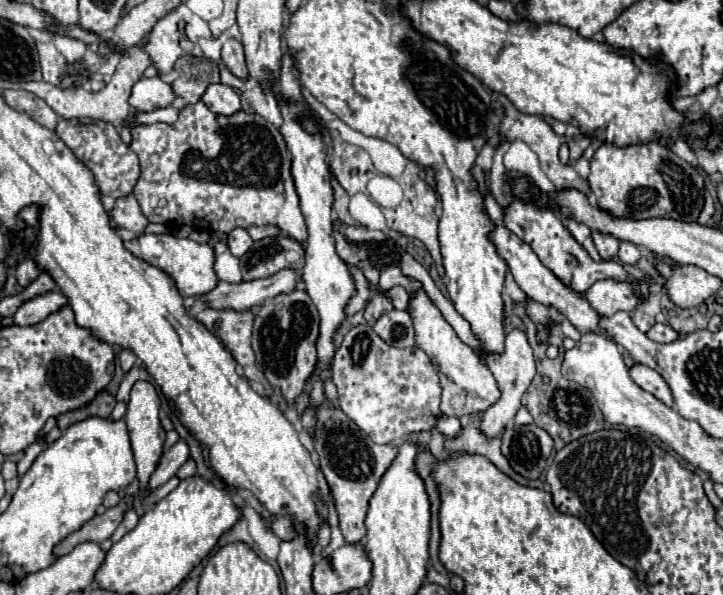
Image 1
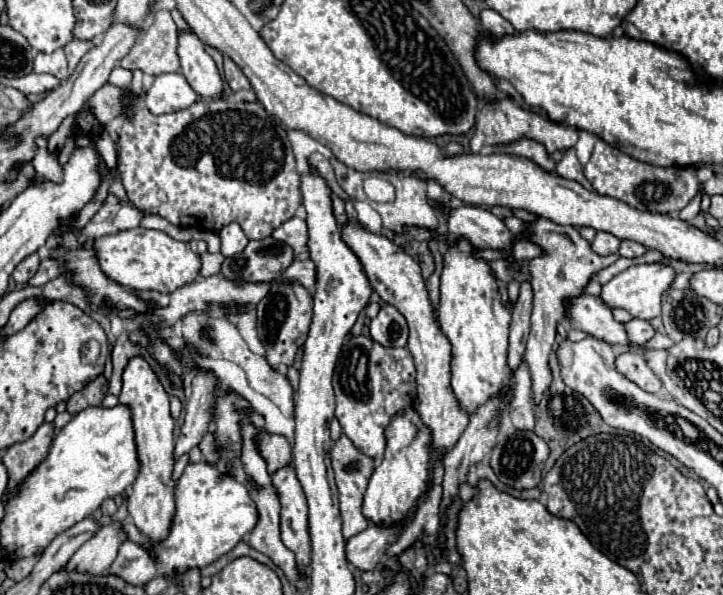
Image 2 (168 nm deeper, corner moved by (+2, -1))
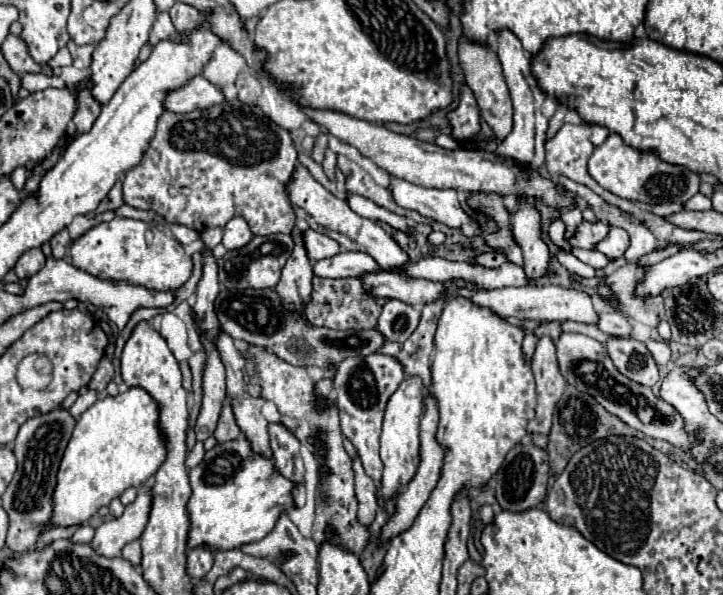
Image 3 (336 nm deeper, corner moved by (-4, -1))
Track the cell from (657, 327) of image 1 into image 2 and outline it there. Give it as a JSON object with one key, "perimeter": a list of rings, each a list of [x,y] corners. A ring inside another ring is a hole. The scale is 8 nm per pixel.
{"perimeter":[[[634,318],[634,320],[626,322],[624,326],[626,326],[626,332],[628,332],[628,336],[630,336],[630,340],[632,340],[634,344],[646,344],[646,342],[656,334],[654,326],[652,326],[648,320],[638,320],[638,318]]]}

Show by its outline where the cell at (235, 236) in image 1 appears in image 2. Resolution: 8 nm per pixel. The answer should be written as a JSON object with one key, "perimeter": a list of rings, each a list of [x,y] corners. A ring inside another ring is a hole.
{"perimeter":[[[232,222],[232,224],[224,226],[220,230],[220,240],[222,240],[222,250],[220,252],[226,258],[242,252],[242,248],[246,248],[246,244],[248,244],[248,238],[242,232],[242,228],[240,228],[238,222]]]}

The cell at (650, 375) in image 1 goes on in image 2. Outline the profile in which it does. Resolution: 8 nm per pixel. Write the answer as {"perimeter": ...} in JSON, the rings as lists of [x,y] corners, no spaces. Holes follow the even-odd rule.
{"perimeter":[[[622,352],[616,356],[616,370],[620,374],[624,374],[628,380],[632,380],[634,384],[638,384],[642,390],[658,394],[662,390],[662,382],[658,380],[658,376],[648,368],[644,356],[640,352]]]}

